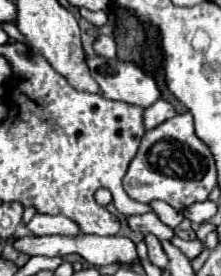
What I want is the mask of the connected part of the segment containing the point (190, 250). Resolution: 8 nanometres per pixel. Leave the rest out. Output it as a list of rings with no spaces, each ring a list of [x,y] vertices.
[[[174,236],[174,240],[170,240],[176,248],[180,248],[190,260],[194,260],[194,258],[198,258],[200,254],[202,254],[202,248],[204,248],[204,244],[200,242],[200,240],[192,240],[192,242],[188,242],[188,240],[182,240],[182,238],[178,238],[178,236]]]

